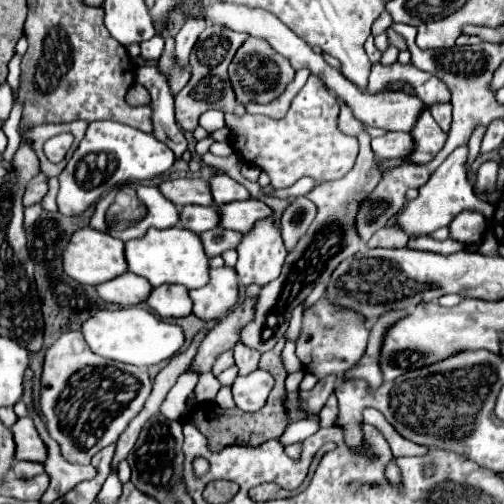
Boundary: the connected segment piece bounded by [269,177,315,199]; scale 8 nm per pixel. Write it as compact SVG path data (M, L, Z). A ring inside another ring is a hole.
M303 177L294 183L291 187L279 189L270 193L272 197L279 199L286 199L288 197L296 197L299 195L307 195L315 186L314 179L310 177Z

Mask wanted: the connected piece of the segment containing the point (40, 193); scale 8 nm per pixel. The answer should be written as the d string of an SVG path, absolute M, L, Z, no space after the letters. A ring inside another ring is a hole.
M31 181L31 185L27 185L25 195L23 195L23 205L29 207L33 203L39 203L47 193L47 183L43 181Z

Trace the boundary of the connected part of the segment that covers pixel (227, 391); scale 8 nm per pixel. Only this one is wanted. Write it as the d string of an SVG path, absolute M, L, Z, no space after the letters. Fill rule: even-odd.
M223 385L223 387L219 389L219 393L217 393L217 399L215 399L215 403L217 403L219 407L223 407L223 409L231 409L231 407L235 407L235 403L233 403L233 397L231 397L231 387Z

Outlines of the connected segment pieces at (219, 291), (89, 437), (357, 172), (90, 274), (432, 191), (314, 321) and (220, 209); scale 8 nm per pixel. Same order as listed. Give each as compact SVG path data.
M231 267L209 269L209 283L199 289L191 289L193 313L203 321L217 321L237 301L237 273Z
M79 331L63 333L45 353L43 375L41 375L41 395L39 395L39 415L45 419L49 437L59 443L61 455L69 463L87 465L95 453L117 441L117 437L127 429L129 421L143 409L151 393L151 379L145 367L135 367L119 361L107 361L87 347Z
M341 103L337 127L341 129L341 133L355 135L359 139L361 143L359 161L355 169L351 169L351 173L347 173L345 177L337 181L321 183L307 195L319 209L317 217L307 229L307 233L299 239L297 247L287 255L281 275L269 285L261 287L261 293L253 309L253 319L241 331L241 341L251 349L257 349L259 353L265 353L275 347L275 343L283 337L283 333L289 327L293 307L299 305L313 291L317 281L319 279L321 283L327 281L327 277L331 277L335 267L343 259L353 257L361 247L359 237L355 237L355 213L359 209L359 201L363 201L363 197L367 197L367 193L371 193L371 189L375 189L375 185L379 183L381 171L375 167L375 155L371 153L371 147L369 147L371 137L363 131L363 125L359 125L359 121L351 117L351 111L343 103Z
M81 227L77 229L67 247L63 249L63 271L67 277L79 281L81 285L99 285L103 281L109 281L111 277L117 277L119 273L127 271L127 265L125 265L125 257L123 257L123 241L107 235L107 233L101 233L101 231L95 231L91 227Z
M459 147L447 157L441 164L441 167L433 173L433 177L419 187L419 195L417 199L409 201L405 205L405 209L401 211L397 223L409 233L433 233L439 227L447 227L451 223L451 219L461 213L463 209L471 209L471 211L479 211L483 213L487 219L493 217L493 205L489 203L481 203L477 201L475 193L473 193L473 185L467 181L467 167L465 167L465 159L467 159L467 147Z
M321 299L305 313L301 337L297 341L297 357L301 359L305 371L311 371L317 377L333 373L341 377L351 365L361 359L363 349L367 347L367 335L369 329L357 313L347 313L347 309L335 309L335 305L327 305Z
M257 199L215 205L215 209L219 213L219 225L239 233L247 233L247 229L251 229L251 223L255 223L259 217L269 217L273 213L263 201Z

